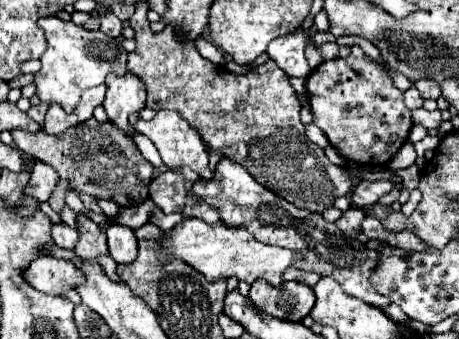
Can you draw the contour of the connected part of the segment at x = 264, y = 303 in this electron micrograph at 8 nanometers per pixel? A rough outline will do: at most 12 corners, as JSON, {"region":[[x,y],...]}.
{"region":[[288,281],[252,285],[250,299],[266,313],[302,321],[316,301],[312,287]]}

